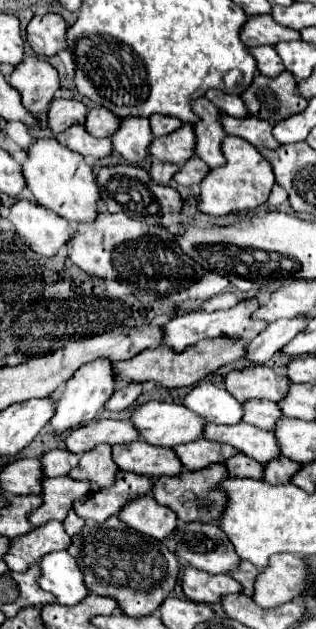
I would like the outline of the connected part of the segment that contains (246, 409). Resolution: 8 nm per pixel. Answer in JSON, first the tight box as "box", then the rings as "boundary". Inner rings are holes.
{"box":[243,401,281,429],"boundary":[[[245,401],[243,403],[243,421],[259,429],[273,429],[275,421],[281,417],[277,403],[273,401]]]}

